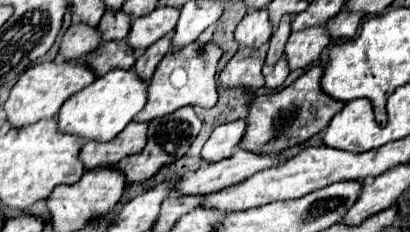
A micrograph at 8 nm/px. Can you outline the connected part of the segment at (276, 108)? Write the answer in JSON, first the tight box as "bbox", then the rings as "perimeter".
{"bbox":[239,66,343,156],"perimeter":[[[313,66],[283,90],[269,92],[269,94],[249,92],[251,100],[249,100],[247,130],[245,130],[245,136],[241,138],[239,148],[257,152],[257,154],[277,156],[283,150],[291,146],[301,146],[313,136],[321,134],[331,122],[331,118],[343,108],[343,102],[333,100],[333,98],[329,100],[329,96],[321,92],[321,86],[319,86],[321,74],[323,74],[323,68]]]}

